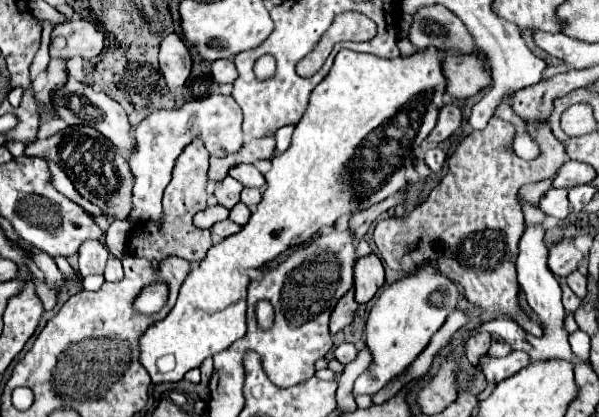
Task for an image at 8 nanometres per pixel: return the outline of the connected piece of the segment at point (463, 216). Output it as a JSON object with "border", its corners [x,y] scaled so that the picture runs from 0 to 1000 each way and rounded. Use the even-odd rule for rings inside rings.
{"border":[[[820,283],[820,293],[813,297],[813,307],[806,312],[793,312],[786,317],[760,360],[760,369],[750,379],[750,403],[746,417],[740,422],[740,432],[720,456],[720,465],[713,470],[713,480],[693,499],[689,508],[683,508],[676,523],[643,523],[636,528],[626,552],[623,552],[623,576],[636,604],[639,628],[669,652],[669,657],[693,657],[699,643],[720,633],[730,652],[736,652],[740,662],[746,662],[750,671],[763,676],[773,686],[773,705],[776,715],[796,734],[800,743],[806,743],[806,753],[800,758],[800,772],[820,772],[826,767],[833,753],[856,763],[880,801],[893,801],[896,811],[907,806],[907,787],[903,777],[890,772],[866,734],[863,705],[866,705],[866,681],[860,667],[860,619],[863,619],[863,595],[866,595],[866,571],[873,561],[873,508],[870,508],[870,489],[863,484],[863,460],[870,446],[886,441],[886,436],[900,436],[910,427],[927,422],[927,412],[943,393],[947,369],[943,369],[943,350],[920,321],[920,312],[913,302],[896,302],[890,293],[880,293],[886,326],[896,336],[896,345],[903,350],[903,374],[880,388],[870,384],[860,365],[850,365],[843,350],[853,345],[853,336],[860,331],[860,307],[853,293],[843,293],[836,283]],[[736,585],[743,585],[750,595],[750,614],[743,619]]]}

